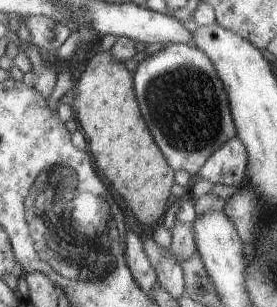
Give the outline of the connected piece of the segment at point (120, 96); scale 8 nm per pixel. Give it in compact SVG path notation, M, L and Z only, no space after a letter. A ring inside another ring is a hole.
M110 50L97 52L61 101L72 108L78 129L87 142L85 150L92 155L96 169L125 202L129 217L136 218L142 229L151 231L163 221L173 201L170 189L175 183L176 171L168 165L142 119L132 72L122 61L114 61Z

